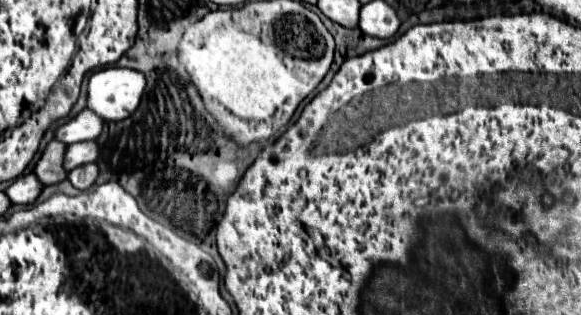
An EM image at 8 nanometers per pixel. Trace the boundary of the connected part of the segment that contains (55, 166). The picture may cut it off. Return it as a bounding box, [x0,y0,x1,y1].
[35,139,67,185]

